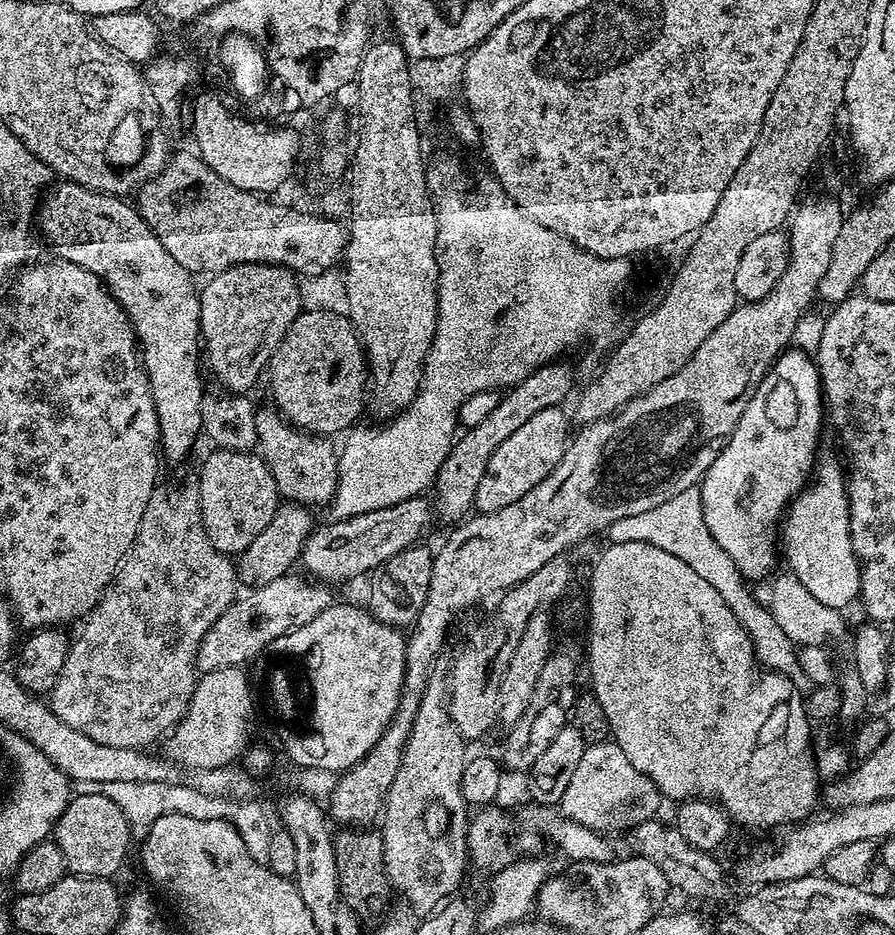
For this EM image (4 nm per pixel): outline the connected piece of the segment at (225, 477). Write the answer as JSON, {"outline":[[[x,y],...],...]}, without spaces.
{"outline":[[[225,448],[212,450],[200,468],[200,513],[206,534],[219,552],[233,558],[266,530],[270,518],[274,518],[278,501],[281,499],[276,489],[274,474],[266,462],[255,451],[231,452]]]}

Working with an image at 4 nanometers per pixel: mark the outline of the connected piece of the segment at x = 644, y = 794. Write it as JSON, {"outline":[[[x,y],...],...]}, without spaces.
{"outline":[[[594,742],[585,747],[582,762],[578,762],[574,774],[570,774],[570,786],[566,786],[566,794],[562,801],[563,815],[570,820],[577,820],[582,826],[595,828],[601,834],[612,834],[612,831],[618,827],[627,829],[629,827],[627,809],[630,807],[634,810],[633,821],[635,823],[653,819],[659,813],[656,811],[659,810],[660,803],[662,803],[660,791],[654,786],[654,782],[650,782],[650,778],[646,778],[646,774],[642,774],[638,770],[634,770],[634,766],[630,766],[626,754],[622,754],[622,750],[616,743],[600,743],[604,742]]]}

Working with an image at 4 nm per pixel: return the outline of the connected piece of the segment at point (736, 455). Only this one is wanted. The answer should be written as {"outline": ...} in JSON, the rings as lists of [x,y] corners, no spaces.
{"outline":[[[792,351],[781,352],[771,368],[764,373],[746,410],[742,410],[742,418],[738,418],[732,435],[725,442],[724,449],[718,458],[714,458],[698,485],[702,514],[710,534],[714,534],[714,542],[718,542],[718,546],[730,554],[730,562],[738,566],[740,575],[748,582],[773,575],[776,556],[778,560],[778,525],[788,511],[789,504],[809,483],[818,460],[816,443],[820,440],[820,419],[823,421],[826,416],[822,407],[820,371],[816,369],[815,359],[807,351]]]}

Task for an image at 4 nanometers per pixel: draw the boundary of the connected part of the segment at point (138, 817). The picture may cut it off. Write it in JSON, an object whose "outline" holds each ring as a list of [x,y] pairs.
{"outline":[[[75,781],[75,795],[102,794],[102,798],[110,798],[110,802],[118,805],[118,810],[126,814],[128,823],[136,830],[147,830],[162,814],[186,814],[199,820],[218,820],[227,818],[236,825],[246,842],[246,850],[254,859],[266,861],[266,853],[270,851],[270,838],[273,829],[268,828],[268,820],[256,802],[233,802],[219,796],[204,796],[187,783],[171,784],[170,782],[82,782]]]}

